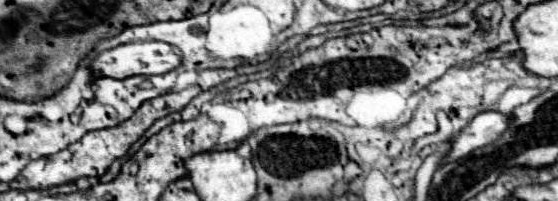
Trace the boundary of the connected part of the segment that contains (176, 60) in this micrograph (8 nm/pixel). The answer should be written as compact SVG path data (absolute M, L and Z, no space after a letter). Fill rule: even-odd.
M128 43L108 51L102 51L92 61L92 77L128 79L134 75L160 75L180 65L180 57L170 51L168 43Z

